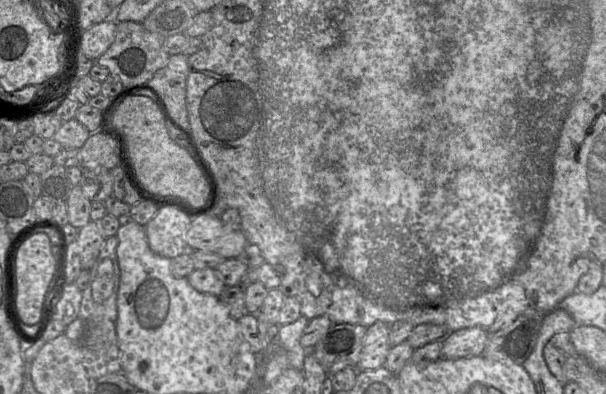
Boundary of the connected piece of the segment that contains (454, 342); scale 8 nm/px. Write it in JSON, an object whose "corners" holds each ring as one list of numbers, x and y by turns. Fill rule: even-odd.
{"corners":[[480,327,450,332,443,339,442,357,458,359,483,354,490,334]]}

